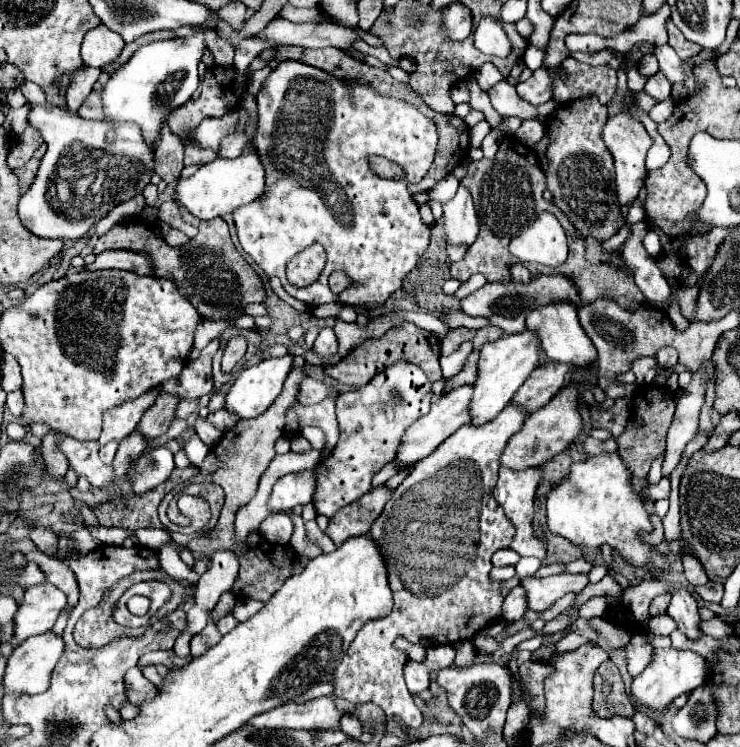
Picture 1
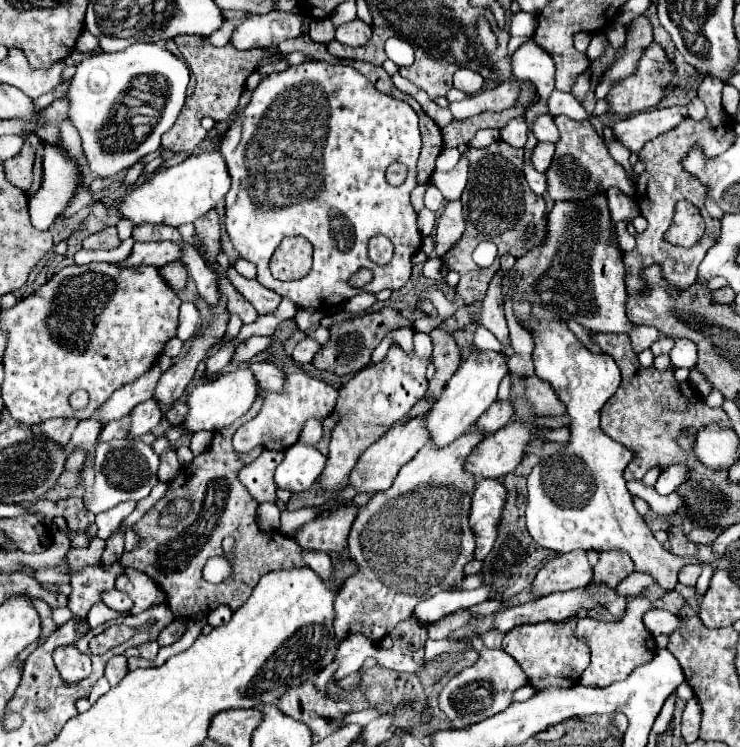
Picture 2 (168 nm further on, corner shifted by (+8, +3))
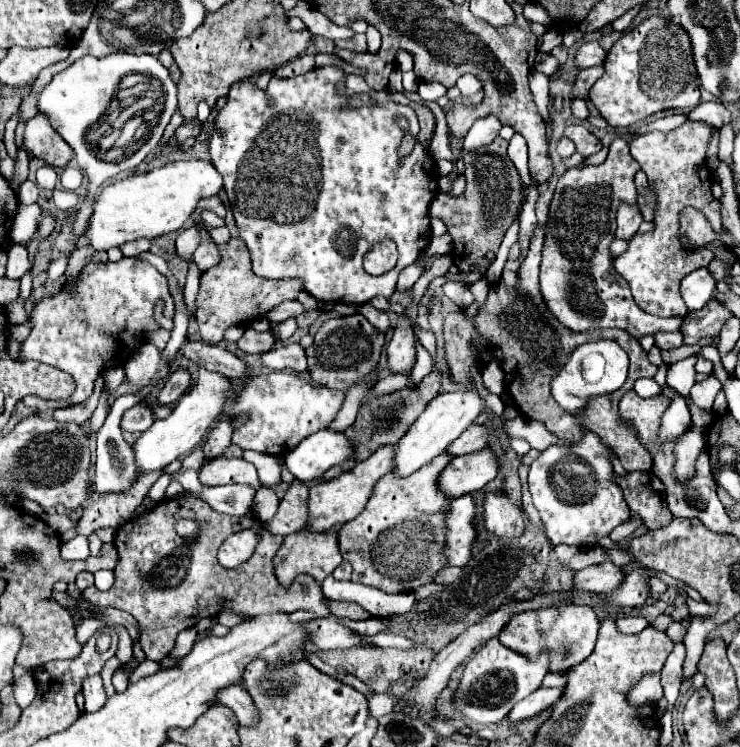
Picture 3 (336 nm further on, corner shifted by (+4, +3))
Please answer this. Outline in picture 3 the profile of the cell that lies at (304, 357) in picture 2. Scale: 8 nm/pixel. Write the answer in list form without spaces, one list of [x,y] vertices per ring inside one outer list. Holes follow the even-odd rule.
[[[298,344],[292,346],[276,346],[270,352],[260,354],[260,360],[266,368],[270,370],[294,370],[294,372],[306,372],[306,356],[304,356],[304,348],[300,348]]]

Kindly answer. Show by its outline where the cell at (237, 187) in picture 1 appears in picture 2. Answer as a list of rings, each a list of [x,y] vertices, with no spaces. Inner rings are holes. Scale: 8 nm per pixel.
[[[202,152],[192,154],[184,162],[176,166],[168,166],[162,172],[150,174],[140,186],[136,186],[130,194],[124,196],[120,204],[120,214],[132,220],[136,226],[142,222],[156,222],[168,226],[180,226],[186,222],[194,222],[212,210],[230,190],[230,172],[222,154],[218,152]]]

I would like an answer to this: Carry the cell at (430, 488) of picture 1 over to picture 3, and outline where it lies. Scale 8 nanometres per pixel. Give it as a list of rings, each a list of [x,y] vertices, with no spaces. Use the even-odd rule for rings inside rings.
[[[440,454],[430,464],[424,464],[420,470],[406,478],[396,478],[394,474],[382,476],[382,480],[378,480],[374,486],[366,508],[354,520],[338,528],[338,548],[342,558],[352,564],[352,582],[382,588],[390,594],[412,592],[418,586],[430,584],[432,576],[446,566],[440,560],[440,548],[444,542],[444,508],[450,504],[450,498],[438,490],[436,480],[450,460],[450,456]]]

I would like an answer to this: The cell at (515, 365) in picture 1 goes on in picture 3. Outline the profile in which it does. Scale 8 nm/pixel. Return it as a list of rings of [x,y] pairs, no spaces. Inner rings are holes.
[[[458,390],[458,392],[446,392],[436,396],[426,410],[418,416],[418,420],[408,428],[408,432],[402,436],[402,440],[396,444],[394,450],[394,464],[392,474],[394,476],[410,476],[420,466],[428,464],[432,458],[440,456],[448,444],[452,444],[454,438],[458,438],[482,412],[484,400],[476,390]]]

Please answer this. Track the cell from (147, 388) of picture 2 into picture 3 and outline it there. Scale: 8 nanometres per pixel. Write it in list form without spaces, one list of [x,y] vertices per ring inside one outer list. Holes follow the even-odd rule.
[[[142,344],[134,356],[130,356],[130,362],[124,364],[126,378],[130,380],[132,386],[144,388],[146,384],[152,382],[152,378],[164,380],[168,376],[168,366],[160,360],[160,352],[152,344]]]

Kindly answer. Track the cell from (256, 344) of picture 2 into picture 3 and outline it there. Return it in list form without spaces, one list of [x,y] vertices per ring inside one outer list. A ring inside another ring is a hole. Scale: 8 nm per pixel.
[[[288,318],[288,320],[280,322],[276,328],[272,328],[272,332],[276,334],[278,342],[282,342],[282,340],[290,338],[290,336],[296,332],[296,318]]]

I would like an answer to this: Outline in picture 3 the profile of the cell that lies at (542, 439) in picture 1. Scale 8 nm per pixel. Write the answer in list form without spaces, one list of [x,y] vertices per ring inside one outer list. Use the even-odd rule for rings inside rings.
[[[490,448],[472,452],[468,456],[452,458],[440,472],[438,490],[444,496],[458,498],[484,488],[498,474],[498,462]]]

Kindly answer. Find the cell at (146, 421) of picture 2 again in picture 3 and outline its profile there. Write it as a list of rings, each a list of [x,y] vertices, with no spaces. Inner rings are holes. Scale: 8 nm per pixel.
[[[182,368],[174,370],[168,376],[168,380],[164,382],[164,388],[158,394],[158,402],[160,404],[172,404],[172,402],[176,402],[190,388],[190,380],[192,378],[190,378],[188,370],[182,370]]]

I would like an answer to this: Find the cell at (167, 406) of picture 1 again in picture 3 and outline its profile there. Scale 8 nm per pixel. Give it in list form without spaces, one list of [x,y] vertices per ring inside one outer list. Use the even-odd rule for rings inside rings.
[[[230,238],[224,246],[218,246],[222,260],[206,270],[200,278],[200,292],[198,292],[198,314],[196,322],[200,328],[200,338],[218,344],[224,338],[226,328],[250,324],[256,318],[266,318],[266,314],[286,300],[296,300],[298,294],[304,290],[302,280],[286,278],[286,280],[266,280],[252,272],[250,254],[242,238]]]

